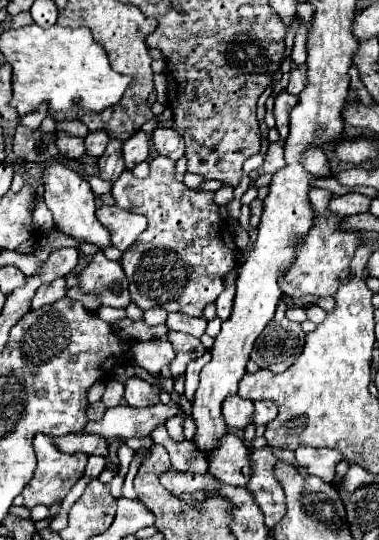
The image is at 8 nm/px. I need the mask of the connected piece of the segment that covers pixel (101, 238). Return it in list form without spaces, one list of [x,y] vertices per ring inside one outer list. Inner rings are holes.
[[[55,161],[43,169],[43,189],[45,189],[45,193],[43,193],[45,205],[51,209],[55,227],[59,231],[63,231],[65,235],[69,235],[77,241],[93,243],[99,249],[105,249],[111,245],[107,229],[95,217],[95,195],[93,195],[89,183],[79,173],[71,171],[67,165]]]

